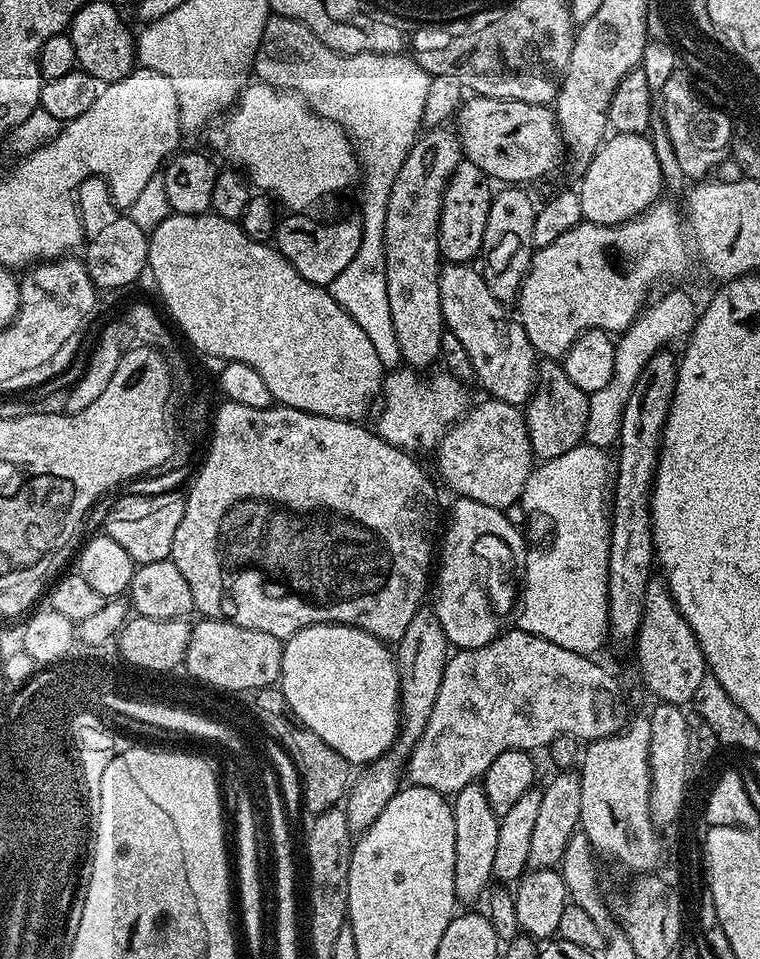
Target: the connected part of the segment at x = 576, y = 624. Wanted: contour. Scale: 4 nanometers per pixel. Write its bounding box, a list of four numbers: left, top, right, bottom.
[519,442,614,656]

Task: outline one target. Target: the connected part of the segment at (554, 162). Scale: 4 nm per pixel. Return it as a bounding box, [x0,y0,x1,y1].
[454,95,566,186]

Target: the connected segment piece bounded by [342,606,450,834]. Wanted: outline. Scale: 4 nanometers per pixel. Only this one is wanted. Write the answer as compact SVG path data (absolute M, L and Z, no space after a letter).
M421 607L414 614L406 634L395 645L394 659L400 675L400 731L392 747L363 769L360 777L351 781L343 801L342 809L348 819L348 829L353 834L363 833L386 810L386 802L402 787L402 773L408 763L408 755L414 750L426 722L430 722L430 710L434 710L434 698L438 698L438 686L442 686L442 674L448 664L450 645L435 611L431 607Z

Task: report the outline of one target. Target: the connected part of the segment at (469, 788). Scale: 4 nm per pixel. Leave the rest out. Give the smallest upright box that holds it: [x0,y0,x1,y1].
[451,782,500,906]

